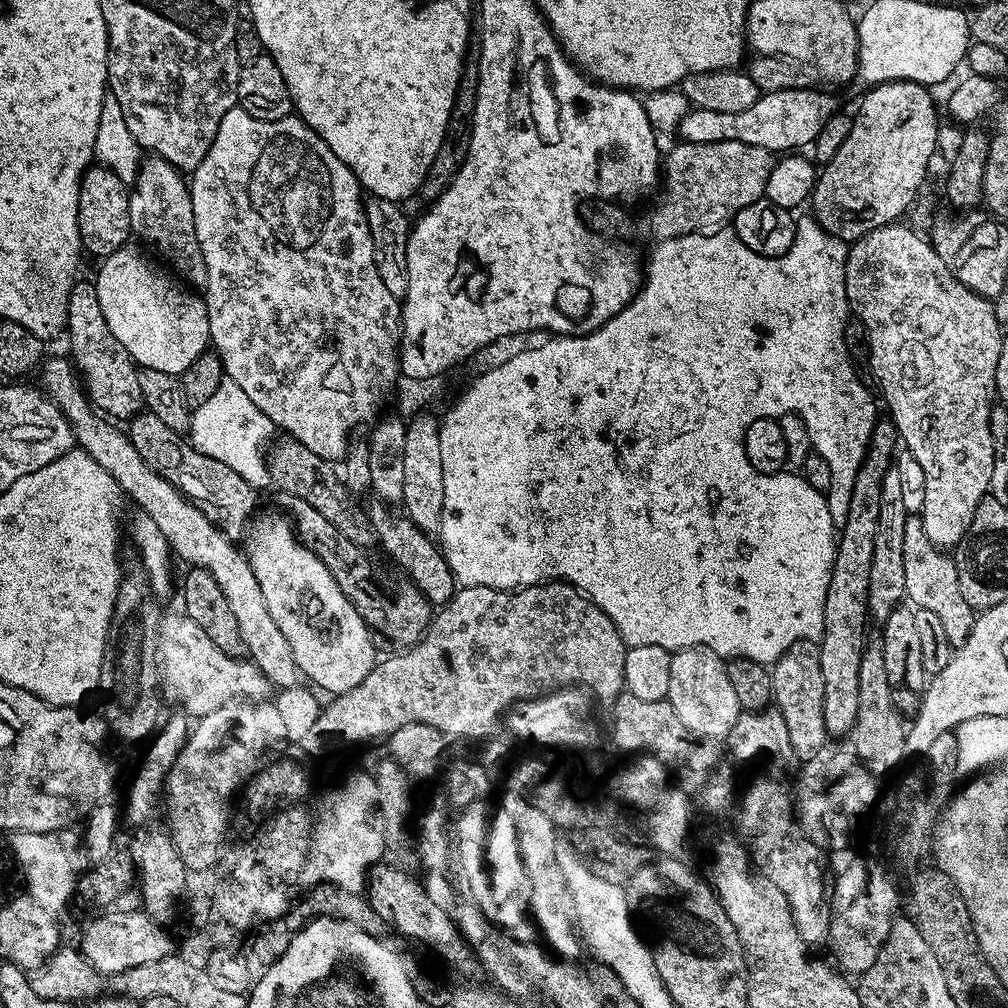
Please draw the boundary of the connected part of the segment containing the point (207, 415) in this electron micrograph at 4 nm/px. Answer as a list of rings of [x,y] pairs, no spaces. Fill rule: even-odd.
[[[227,378],[202,406],[192,410],[190,442],[193,446],[210,458],[218,458],[218,462],[226,462],[230,470],[242,474],[242,478],[246,478],[246,482],[257,490],[267,489],[270,484],[266,445],[273,432],[270,418],[266,418],[266,414],[262,414],[262,410],[258,410],[250,398],[246,398],[242,386]]]

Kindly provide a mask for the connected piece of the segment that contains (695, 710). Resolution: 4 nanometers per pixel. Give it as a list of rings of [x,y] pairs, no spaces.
[[[682,648],[673,655],[670,662],[670,688],[667,701],[674,706],[674,714],[682,718],[682,726],[694,730],[694,734],[717,738],[727,737],[730,726],[734,726],[742,711],[738,697],[730,687],[730,678],[726,678],[725,661],[709,648]]]

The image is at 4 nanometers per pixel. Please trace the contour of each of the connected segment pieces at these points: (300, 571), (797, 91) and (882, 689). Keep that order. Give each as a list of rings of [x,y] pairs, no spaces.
[[[279,511],[263,512],[246,529],[246,555],[258,586],[262,586],[270,618],[274,618],[290,644],[290,654],[294,654],[301,677],[309,676],[317,689],[325,688],[328,694],[358,686],[378,663],[372,633],[358,618],[358,610],[354,610],[346,594],[338,590],[334,574],[294,535],[291,519]]]
[[[815,87],[807,88],[791,88],[790,90],[778,90],[777,92],[765,92],[758,98],[758,102],[754,102],[754,106],[750,106],[747,110],[738,110],[738,114],[718,114],[714,110],[702,110],[701,108],[692,108],[682,118],[678,129],[678,136],[684,142],[730,142],[732,139],[738,142],[746,142],[750,146],[762,146],[767,152],[773,154],[788,154],[793,150],[804,150],[804,147],[815,145],[818,134],[822,134],[822,126],[826,126],[826,122],[830,122],[832,116],[837,115],[836,100],[828,92],[815,92]]]
[[[878,646],[865,647],[862,666],[858,670],[858,718],[850,733],[850,741],[852,740],[854,754],[877,778],[883,778],[887,772],[895,773],[903,765],[906,724],[900,719],[902,713],[894,706],[882,650]]]

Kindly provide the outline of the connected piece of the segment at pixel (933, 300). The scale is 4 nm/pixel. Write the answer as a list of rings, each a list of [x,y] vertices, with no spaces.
[[[904,222],[887,224],[878,230],[870,230],[870,234],[851,241],[846,258],[846,298],[851,315],[860,320],[864,327],[866,357],[868,356],[868,364],[872,367],[881,390],[884,391],[885,406],[892,408],[891,422],[897,430],[903,447],[918,458],[918,466],[922,466],[926,474],[926,502],[924,509],[918,513],[922,526],[926,530],[926,538],[930,538],[932,547],[937,550],[955,549],[970,526],[972,511],[978,506],[981,496],[989,495],[988,472],[994,470],[994,442],[988,434],[990,426],[988,412],[994,407],[992,401],[996,400],[994,362],[998,358],[998,350],[1002,350],[1002,342],[1006,339],[1005,333],[1000,333],[1002,323],[997,316],[998,308],[992,305],[995,303],[989,297],[974,294],[974,290],[962,286],[962,282],[958,282],[958,278],[954,278],[954,274],[950,274],[948,267],[940,261],[931,243],[925,237],[923,240],[914,229],[907,228]]]

